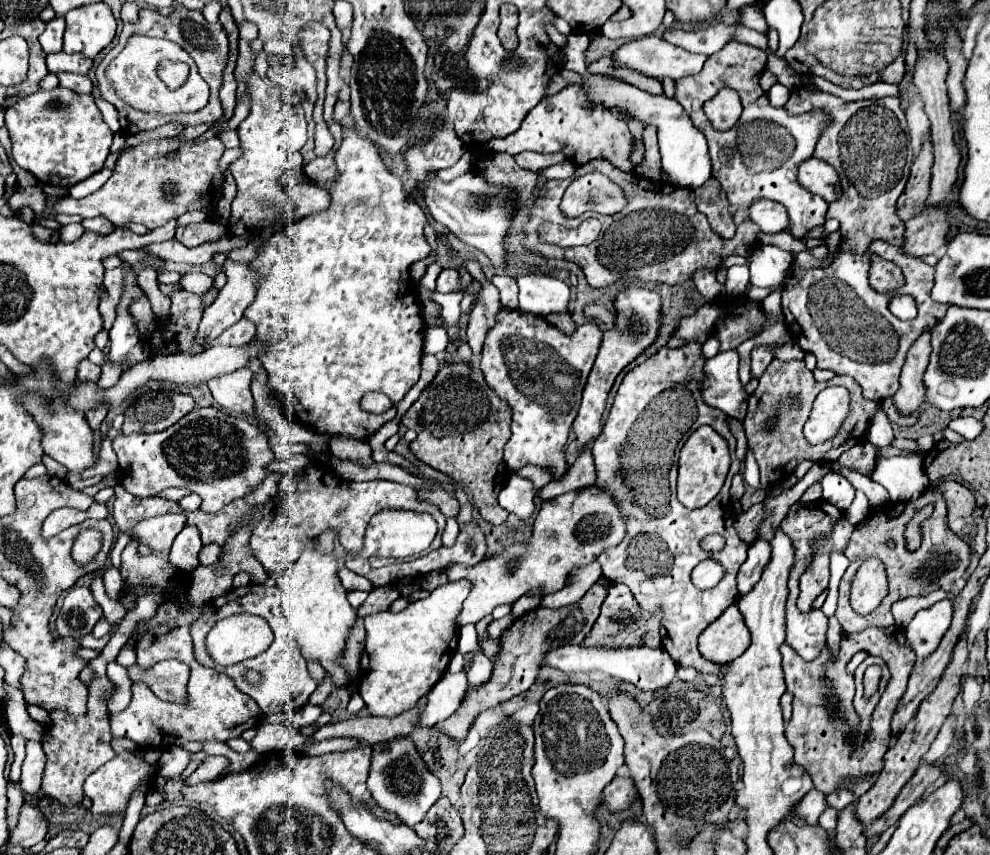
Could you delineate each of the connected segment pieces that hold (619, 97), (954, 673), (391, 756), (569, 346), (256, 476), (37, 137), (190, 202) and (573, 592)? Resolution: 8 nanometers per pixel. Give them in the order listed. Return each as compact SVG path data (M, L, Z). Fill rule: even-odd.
M583 72L583 88L587 90L589 104L599 104L607 110L621 112L623 116L641 122L643 126L656 126L658 128L658 145L661 155L661 168L669 174L671 182L695 190L703 186L711 178L711 162L707 152L707 140L705 136L691 124L691 118L687 112L683 112L683 106L677 100L667 100L665 96L651 96L619 78L605 76L605 74L591 74Z
M965 636L963 640L959 640L959 644L955 646L955 656L951 660L951 664L947 666L947 672L943 674L943 680L937 684L937 688L923 700L923 704L919 706L919 712L915 716L915 720L911 720L911 724L907 724L907 728L899 734L897 742L887 750L885 754L885 768L883 772L879 774L875 786L863 794L857 802L857 816L859 820L863 820L863 824L869 824L873 822L875 818L879 818L895 800L895 796L899 794L899 790L907 784L907 780L915 774L917 770L917 764L919 764L919 758L929 750L931 742L935 740L941 724L945 722L945 718L949 716L951 712L951 704L953 704L953 698L957 696L959 692L959 682L961 682L961 674L963 674L963 664L967 662L967 646L965 646Z
M405 736L395 744L395 748L387 748L387 752L375 752L371 762L371 776L367 780L375 802L389 812L395 812L407 826L415 826L423 820L427 810L441 798L441 784L431 772L427 772L423 760L419 760L419 752Z
M501 308L497 312L495 326L485 336L481 368L491 388L495 388L495 392L513 408L513 436L505 444L505 464L511 470L533 464L549 470L553 480L561 480L567 474L563 446L577 416L601 336L603 332L599 324L587 322L577 326L575 334L567 336L531 312L523 312L519 308ZM551 350L559 354L561 360L551 358Z
M195 408L191 414L183 416L177 424L173 424L163 432L155 434L135 432L129 436L119 434L113 440L113 448L119 458L119 470L117 470L119 484L129 494L137 498L149 498L157 496L161 490L167 488L189 488L191 492L203 498L201 508L205 512L215 512L225 504L229 504L231 500L245 496L255 484L259 484L269 474L265 466L273 462L273 452L267 444L267 436L263 430L249 424L247 420L229 416L227 412L221 412L217 408Z
M61 86L21 98L5 112L5 124L13 142L13 160L41 184L69 188L89 178L103 168L113 144L113 132L103 122L93 96L77 94Z
M217 136L203 144L183 140L147 142L123 152L117 160L113 176L97 192L77 200L75 204L71 196L57 198L53 208L57 214L79 214L83 218L103 216L115 226L139 222L149 230L163 226L167 220L185 212L215 212L217 202L223 196L223 176L219 172L219 158L223 156L223 150L225 148Z
M591 562L579 568L573 568L569 572L569 584L549 596L543 596L539 606L543 608L561 608L561 606L569 606L575 604L579 598L583 598L583 594L589 590L589 586L593 586L599 580L599 564Z

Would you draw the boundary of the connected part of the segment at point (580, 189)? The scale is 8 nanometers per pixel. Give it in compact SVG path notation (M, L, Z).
M585 174L575 178L563 194L561 212L567 218L577 218L587 210L601 214L617 214L625 206L623 190L603 174Z

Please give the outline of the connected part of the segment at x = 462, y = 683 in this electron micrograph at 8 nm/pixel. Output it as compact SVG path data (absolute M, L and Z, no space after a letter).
M469 664L463 672L457 672L457 674L445 672L443 678L431 688L431 692L427 696L427 704L417 720L419 728L433 726L437 722L445 720L447 716L451 716L451 712L455 712L455 708L459 708L459 704L463 702L463 696L467 692L467 686L469 686L467 672L469 672Z

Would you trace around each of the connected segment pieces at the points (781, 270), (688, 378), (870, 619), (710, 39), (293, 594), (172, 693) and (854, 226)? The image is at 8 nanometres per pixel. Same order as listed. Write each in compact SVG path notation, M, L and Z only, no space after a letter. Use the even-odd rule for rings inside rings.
M759 244L751 256L751 284L769 288L779 286L793 262L793 256L777 246Z
M691 342L677 350L661 348L645 364L633 368L617 390L603 432L591 446L591 454L597 468L597 486L611 492L627 524L627 536L623 542L603 550L597 558L603 568L603 576L611 582L629 586L643 610L651 614L659 610L663 612L663 648L679 666L693 666L701 672L719 672L721 666L699 656L697 638L717 616L725 612L725 608L735 602L735 598L739 598L735 576L747 558L749 546L741 542L733 528L737 512L729 498L731 480L739 472L735 438L727 428L727 416L717 408L703 404L703 364L705 358L701 358L701 344ZM659 394L663 394L663 404L657 404L657 414L645 416L651 400ZM703 424L711 424L711 428L729 442L731 470L721 492L705 508L691 512L689 508L681 508L675 494L678 460L687 436ZM707 534L721 534L726 540L725 548L718 552L705 552L701 548L701 540ZM705 558L717 560L725 570L721 582L711 590L699 590L691 582L691 570Z
M927 488L913 502L911 500L909 502L889 502L889 504L883 504L881 508L873 508L871 514L867 516L867 520L863 520L861 524L855 526L855 532L847 544L847 550L845 550L845 556L851 560L851 564L839 582L839 606L835 612L835 616L839 618L839 624L843 626L845 632L859 632L869 626L877 626L877 628L891 626L893 624L891 604L897 600L903 600L909 596L927 596L933 590L951 592L951 588L965 574L965 570L971 562L971 548L957 534L953 534L947 528L945 520L947 520L945 498L939 492L933 492ZM929 502L935 504L935 510L921 524L921 546L915 552L907 552L905 538L903 538L905 524L913 518L913 514L921 506L925 506ZM869 554L877 556L885 564L887 580L889 580L889 594L883 598L883 602L879 604L877 610L873 610L867 616L861 616L861 614L855 614L849 604L849 582L851 582L851 576L855 574L855 568L859 568L859 560L863 560L863 556L869 556Z
M711 22L707 26L699 26L693 30L669 28L663 32L663 40L671 42L675 46L681 46L689 52L701 52L707 56L719 52L731 40L767 50L767 36L765 34L755 32L751 28L745 28L745 26L739 26L739 24L725 24L725 22Z
M317 540L303 550L301 558L277 578L277 586L283 590L283 612L289 628L293 630L293 642L299 646L301 656L307 662L319 662L323 670L331 676L335 688L349 688L347 670L341 664L343 652L347 648L349 632L357 620L357 612L347 602L345 588L337 576L335 556L323 556L317 552Z
M161 660L153 668L143 670L139 666L129 668L129 678L143 680L157 698L187 704L187 678L189 668L179 660Z
M801 86L791 92L791 98L785 104L785 108L791 114L805 114L811 108L815 108L815 110L823 110L831 116L831 126L821 134L821 140L817 142L815 158L819 158L831 166L837 166L837 172L841 176L841 192L843 194L835 204L829 204L829 212L827 212L827 218L837 218L839 222L843 222L843 226L841 226L843 242L841 242L839 250L865 252L865 248L873 240L878 239L883 242L891 242L893 246L901 246L905 242L905 238L903 238L905 226L897 216L895 202L905 188L905 182L901 182L901 178L903 178L903 168L907 162L907 134L903 132L901 122L899 122L899 120L903 120L903 110L899 108L899 98L843 102L837 96L825 94L821 90L809 92L805 86Z

